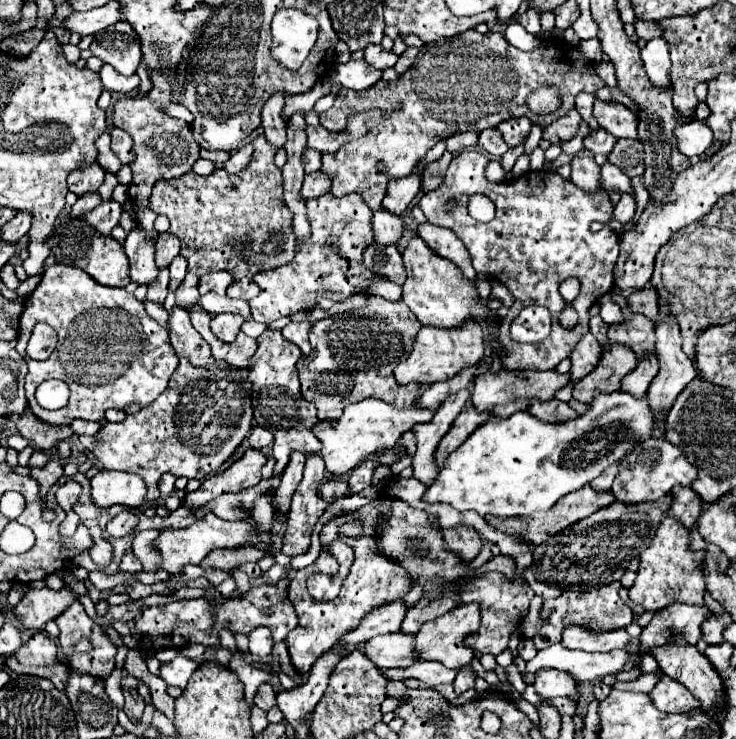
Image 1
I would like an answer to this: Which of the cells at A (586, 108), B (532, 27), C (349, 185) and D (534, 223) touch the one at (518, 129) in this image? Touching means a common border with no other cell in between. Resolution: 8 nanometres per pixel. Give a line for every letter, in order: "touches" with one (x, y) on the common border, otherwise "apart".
A: apart
B: apart
C: touches (515, 118)
D: apart

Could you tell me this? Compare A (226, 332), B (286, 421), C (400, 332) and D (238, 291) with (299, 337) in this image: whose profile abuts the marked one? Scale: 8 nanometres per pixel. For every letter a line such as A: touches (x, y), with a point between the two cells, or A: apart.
A: apart
B: touches (291, 343)
C: touches (309, 342)
D: apart

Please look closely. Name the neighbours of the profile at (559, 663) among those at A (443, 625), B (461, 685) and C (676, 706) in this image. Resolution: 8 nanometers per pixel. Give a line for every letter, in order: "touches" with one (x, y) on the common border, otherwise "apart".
A: apart
B: apart
C: apart

